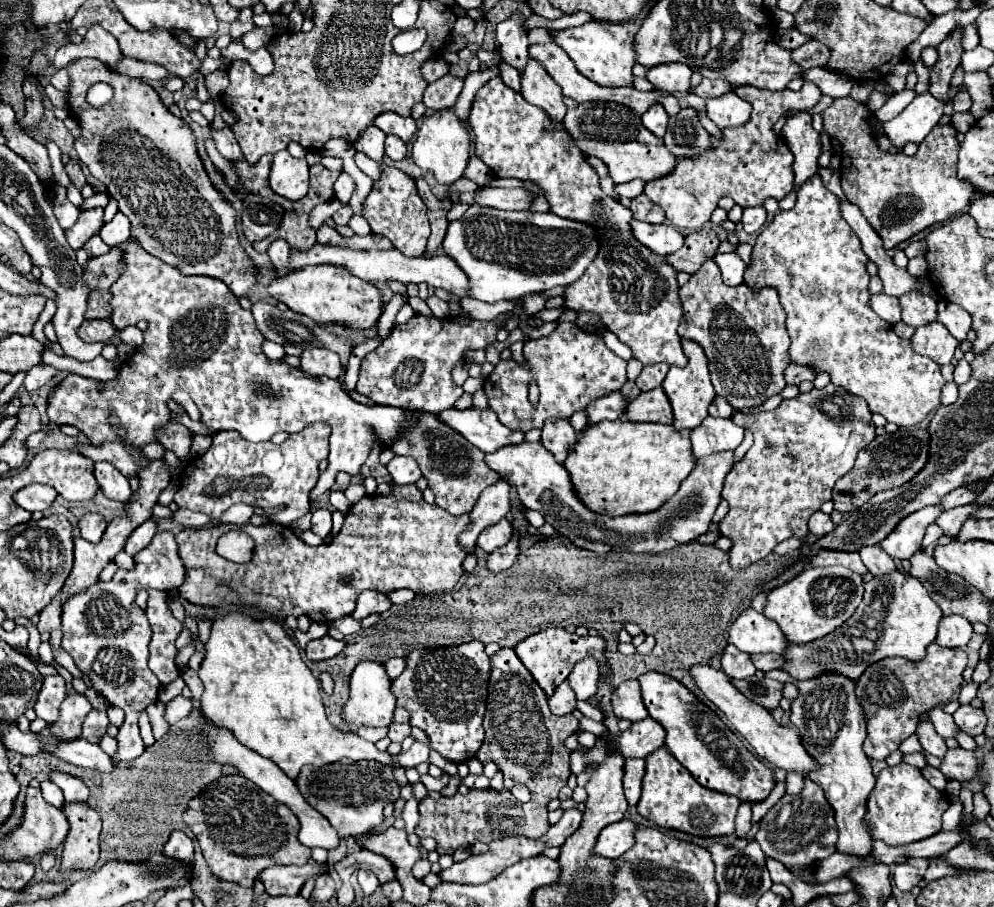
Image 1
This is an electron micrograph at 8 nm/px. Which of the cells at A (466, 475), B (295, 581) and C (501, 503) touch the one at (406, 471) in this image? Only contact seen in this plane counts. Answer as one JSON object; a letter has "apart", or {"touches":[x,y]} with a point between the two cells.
{"A":{"touches":[413,459]},"B":{"touches":[404,484]},"C":"apart"}

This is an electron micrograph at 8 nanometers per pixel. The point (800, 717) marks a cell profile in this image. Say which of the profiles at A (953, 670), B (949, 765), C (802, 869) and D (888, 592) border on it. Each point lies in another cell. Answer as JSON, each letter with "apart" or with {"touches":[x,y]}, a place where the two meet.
{"A":{"touches":[865,719]},"B":"apart","C":{"touches":[830,806]},"D":{"touches":[819,674]}}

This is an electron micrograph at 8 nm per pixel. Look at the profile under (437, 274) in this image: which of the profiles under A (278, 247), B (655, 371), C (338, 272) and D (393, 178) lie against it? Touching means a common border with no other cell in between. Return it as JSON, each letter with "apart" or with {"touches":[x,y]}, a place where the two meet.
{"A":{"touches":[289,260]},"B":"apart","C":{"touches":[338,264]},"D":{"touches":[406,255]}}

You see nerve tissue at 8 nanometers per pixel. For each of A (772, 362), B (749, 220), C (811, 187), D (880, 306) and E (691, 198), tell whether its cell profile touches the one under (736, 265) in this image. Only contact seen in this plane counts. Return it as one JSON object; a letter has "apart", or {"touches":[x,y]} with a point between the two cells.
{"A":{"touches":[722,277]},"B":"apart","C":{"touches":[743,273]},"D":"apart","E":"apart"}

